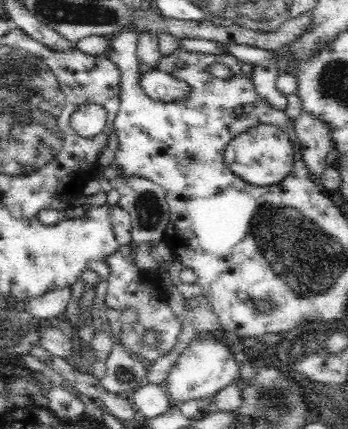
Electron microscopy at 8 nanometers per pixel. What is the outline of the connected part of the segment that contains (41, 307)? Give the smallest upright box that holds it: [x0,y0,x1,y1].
[26,287,70,321]

